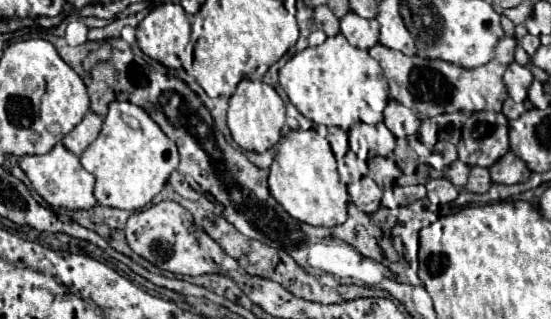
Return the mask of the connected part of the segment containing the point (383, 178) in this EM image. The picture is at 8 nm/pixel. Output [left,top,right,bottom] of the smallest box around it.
[368,156,400,189]

